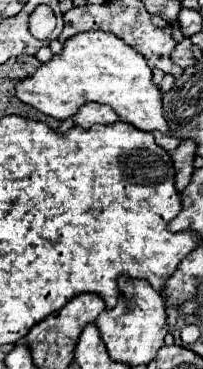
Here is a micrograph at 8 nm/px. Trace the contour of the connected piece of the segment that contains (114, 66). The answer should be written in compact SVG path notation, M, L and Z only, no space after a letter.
M98 30L68 38L60 54L54 54L34 74L16 84L16 96L24 104L30 104L58 120L72 118L86 102L100 102L112 106L120 120L136 126L138 130L168 132L162 116L162 92L152 84L152 70L142 54L118 36Z

